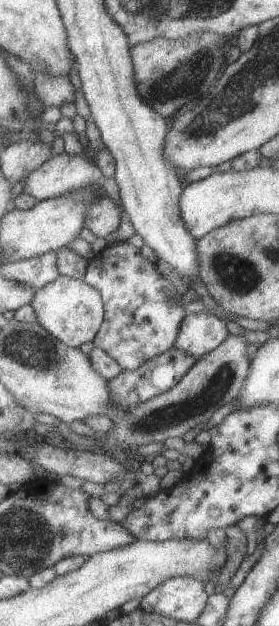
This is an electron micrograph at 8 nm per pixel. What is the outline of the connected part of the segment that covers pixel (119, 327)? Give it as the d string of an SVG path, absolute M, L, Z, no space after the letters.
M130 242L112 243L91 261L85 281L102 291L107 303L107 318L95 344L118 359L124 370L140 369L177 346L183 323L189 316L187 302L178 296L170 278L162 276L157 264L152 264L140 248Z

